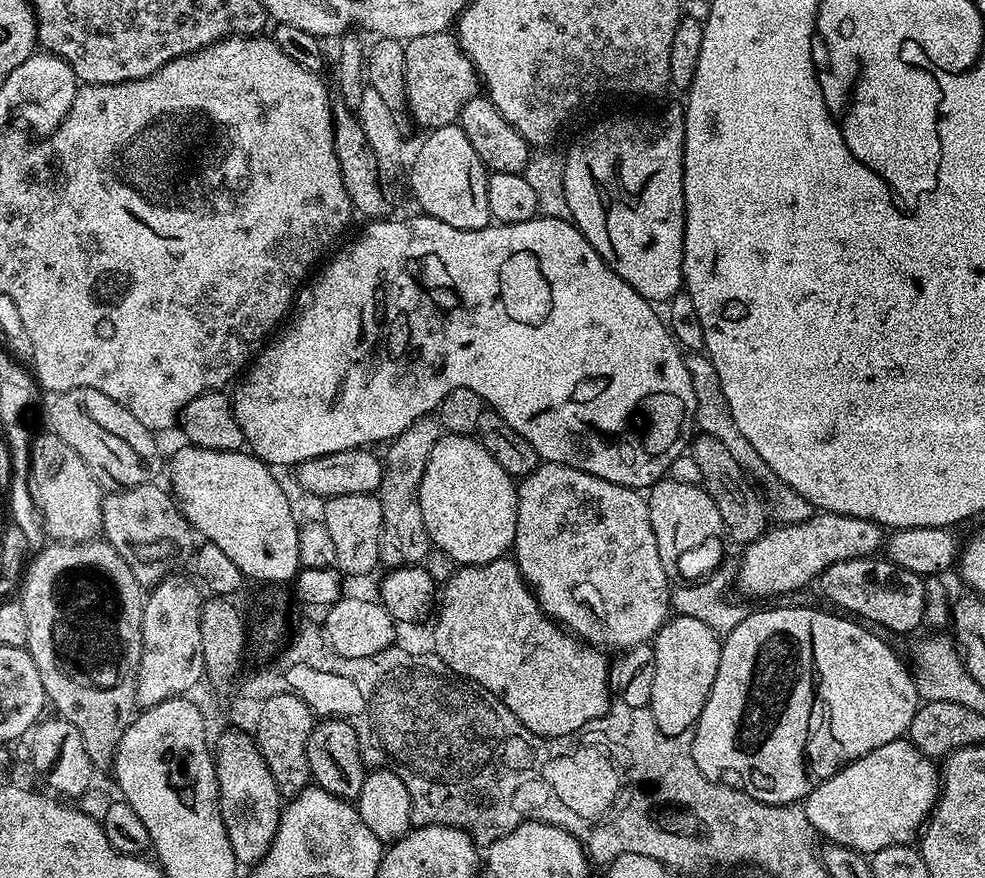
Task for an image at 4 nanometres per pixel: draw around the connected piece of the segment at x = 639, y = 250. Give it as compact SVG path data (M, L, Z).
M678 106L678 108L672 108L668 112L668 124L655 124L648 116L612 116L609 120L600 120L572 149L568 152L568 157L563 157L563 166L565 174L565 190L566 199L570 204L571 223L576 225L577 230L584 235L590 242L590 246L594 246L594 250L598 250L598 254L605 262L611 266L611 268L617 272L623 280L628 283L634 291L638 294L642 294L653 302L667 302L676 295L677 292L681 291L684 283L684 272L682 271L682 262L684 261L684 108Z

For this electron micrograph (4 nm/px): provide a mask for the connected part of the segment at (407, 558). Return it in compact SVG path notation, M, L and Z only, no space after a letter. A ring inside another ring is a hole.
M431 415L415 420L402 434L398 434L387 445L388 453L383 453L384 473L378 489L378 499L382 506L382 538L380 539L380 564L391 570L408 565L419 565L426 558L430 547L426 522L422 522L420 505L420 483L430 458L430 450L440 441L442 425Z

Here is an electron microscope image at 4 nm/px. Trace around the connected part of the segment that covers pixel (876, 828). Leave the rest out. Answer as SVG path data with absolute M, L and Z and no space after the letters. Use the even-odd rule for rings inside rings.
M907 738L886 742L886 746L851 760L832 776L825 776L803 801L813 833L821 832L825 841L865 854L915 841L939 795L940 774L937 765L932 764L933 757L922 754Z

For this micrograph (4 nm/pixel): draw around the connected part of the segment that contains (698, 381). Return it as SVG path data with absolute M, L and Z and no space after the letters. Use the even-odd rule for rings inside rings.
M687 352L683 358L686 364L686 370L690 371L691 382L694 386L694 409L693 421L695 427L703 434L712 436L722 442L722 446L733 455L734 462L737 462L740 469L745 475L758 480L757 485L763 494L765 507L769 519L776 524L801 524L803 521L809 520L816 514L813 504L806 501L806 498L798 494L792 487L786 486L784 482L776 474L770 466L763 461L762 456L758 454L758 450L754 449L742 432L738 430L738 424L734 422L733 415L730 414L728 403L725 395L722 394L721 383L718 380L717 370L713 366L713 362L709 359L707 353Z

